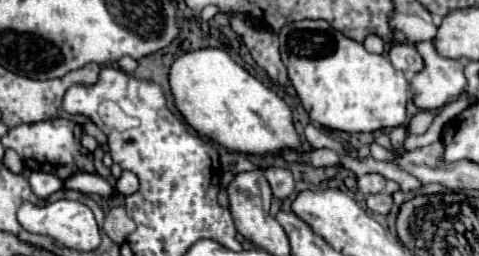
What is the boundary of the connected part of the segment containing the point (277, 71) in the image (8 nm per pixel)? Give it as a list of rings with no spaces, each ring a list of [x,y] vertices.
[[[235,18],[231,22],[231,28],[237,32],[237,36],[249,48],[253,60],[269,74],[271,80],[277,80],[279,84],[289,82],[285,64],[281,62],[281,56],[279,56],[279,40],[277,40],[275,32],[245,26],[245,22],[241,18]]]

